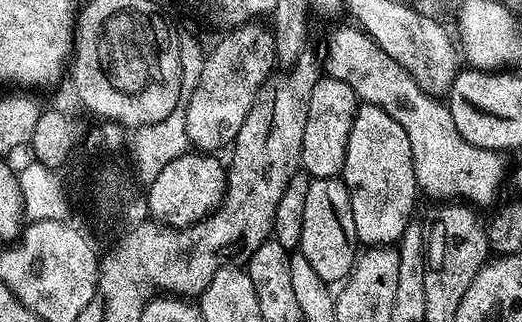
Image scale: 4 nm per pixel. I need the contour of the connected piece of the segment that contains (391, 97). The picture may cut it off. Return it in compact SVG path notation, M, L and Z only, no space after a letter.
M345 25L332 31L326 42L325 73L346 82L365 105L384 108L384 112L408 132L419 191L425 197L427 194L430 198L442 198L438 200L461 200L478 208L493 207L499 201L498 189L506 170L503 155L464 140L445 101L424 92L424 88L420 88L420 84L416 84L416 80L412 80L412 76L408 76L408 72L404 72L404 68L400 68L400 64L396 64L396 60L392 60L392 56L362 33L357 25Z

